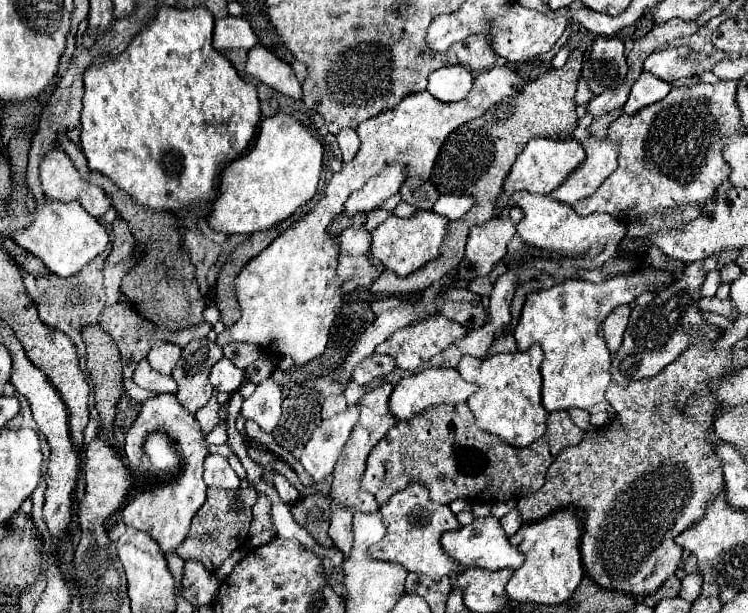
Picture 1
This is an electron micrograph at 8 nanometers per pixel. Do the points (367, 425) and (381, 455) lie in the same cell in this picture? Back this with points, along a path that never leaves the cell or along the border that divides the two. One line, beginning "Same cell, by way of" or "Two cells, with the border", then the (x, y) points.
Two cells, with the border (373, 494), (369, 493), (362, 486), (366, 462), (373, 447), (383, 437), (388, 435), (388, 432), (396, 425), (396, 422)

